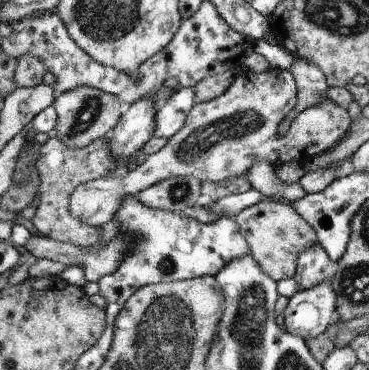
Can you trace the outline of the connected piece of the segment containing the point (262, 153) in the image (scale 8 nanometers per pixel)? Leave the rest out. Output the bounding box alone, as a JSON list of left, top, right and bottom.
[70,68,351,228]

